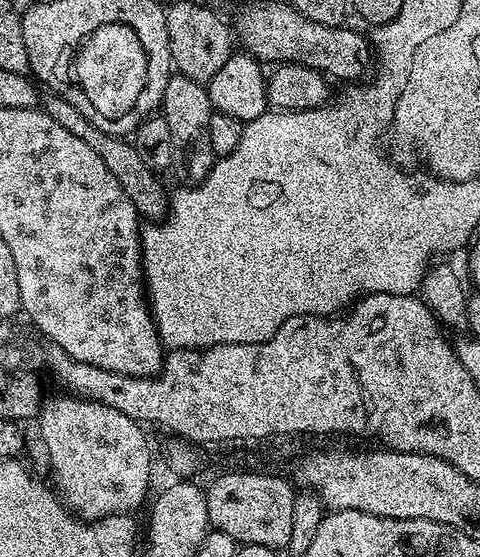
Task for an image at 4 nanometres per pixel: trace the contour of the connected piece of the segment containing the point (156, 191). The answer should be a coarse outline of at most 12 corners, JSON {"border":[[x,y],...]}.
{"border":[[50,93],[48,118],[100,153],[139,216],[165,219],[171,196],[133,142],[104,133]]}

